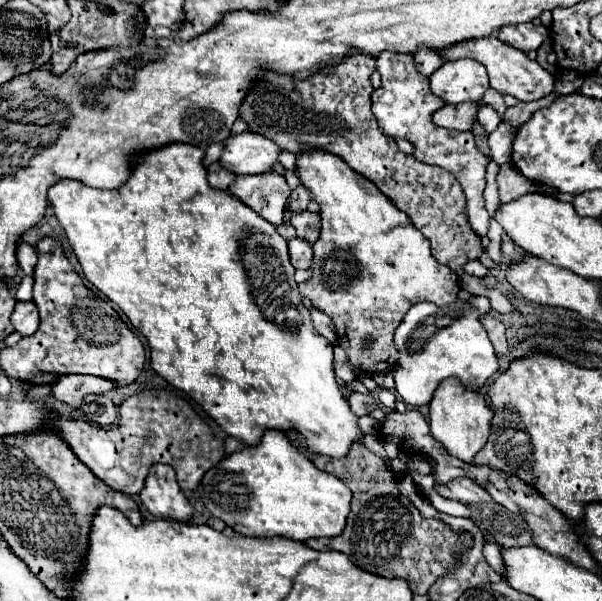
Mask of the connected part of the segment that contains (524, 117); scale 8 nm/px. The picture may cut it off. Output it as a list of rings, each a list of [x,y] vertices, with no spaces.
[[[548,94],[546,98],[542,98],[538,102],[518,102],[516,106],[512,106],[512,108],[506,110],[506,122],[512,124],[514,128],[520,128],[520,126],[524,126],[532,118],[532,114],[536,110],[552,106],[556,98],[558,98],[558,94]]]

